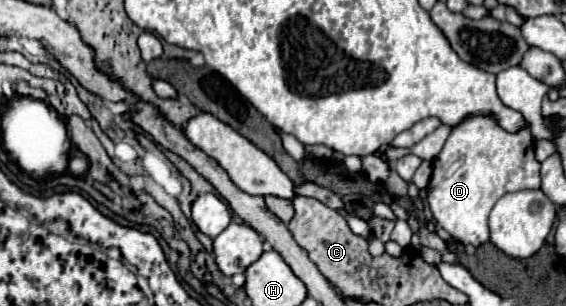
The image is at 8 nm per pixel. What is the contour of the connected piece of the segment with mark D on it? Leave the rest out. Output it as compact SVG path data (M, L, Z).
M473 115L465 123L457 125L451 135L447 137L441 153L433 159L433 173L427 185L427 203L433 213L435 223L451 233L457 241L463 245L483 245L489 241L489 227L487 217L493 205L499 197L505 193L521 191L521 189L539 189L541 177L539 177L541 163L535 159L535 141L527 125L519 129L517 133L509 133L491 115Z

